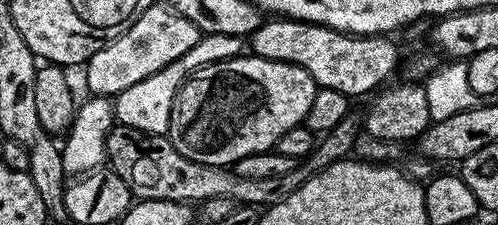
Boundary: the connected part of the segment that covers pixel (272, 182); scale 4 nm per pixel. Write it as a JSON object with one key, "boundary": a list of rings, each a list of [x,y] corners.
{"boundary":[[[350,115],[343,118],[331,132],[324,134],[312,153],[300,158],[293,169],[287,171],[287,175],[271,175],[268,179],[240,177],[229,167],[195,163],[187,159],[187,155],[179,155],[168,136],[135,131],[120,123],[114,124],[113,130],[107,135],[107,161],[112,172],[119,174],[123,183],[127,183],[130,194],[143,201],[200,203],[216,197],[229,197],[245,207],[268,207],[278,205],[287,199],[287,195],[299,191],[307,179],[323,172],[337,161],[346,160],[352,154],[349,152],[357,141],[357,129],[359,133],[359,121],[355,117]]]}

